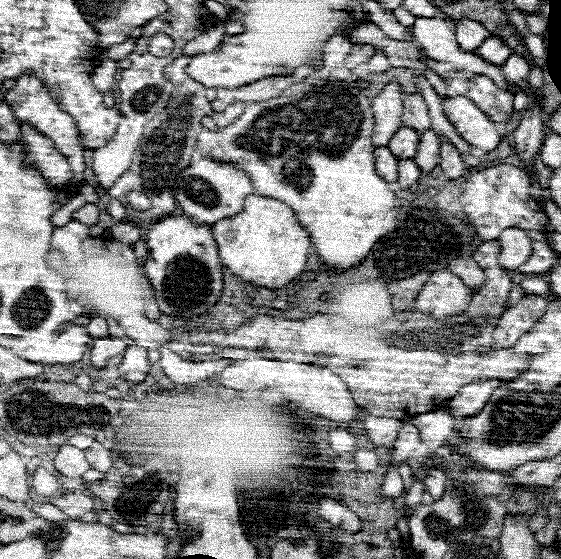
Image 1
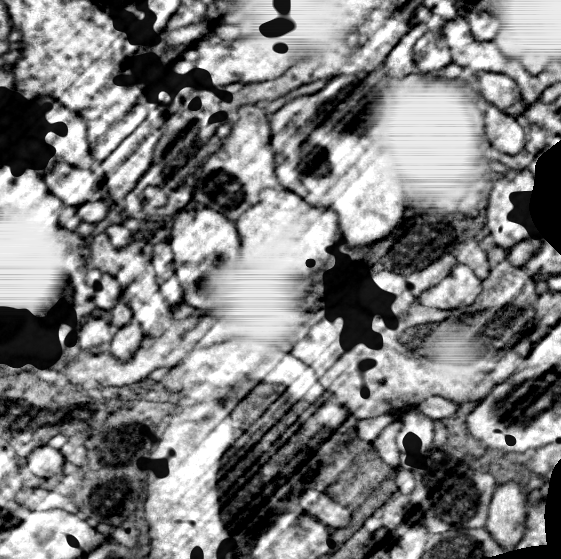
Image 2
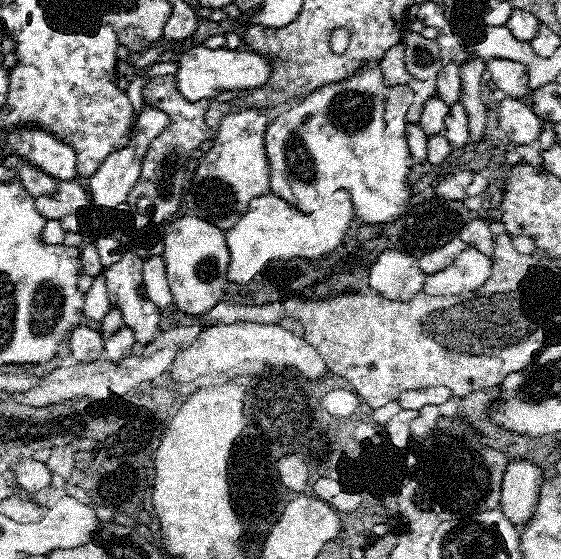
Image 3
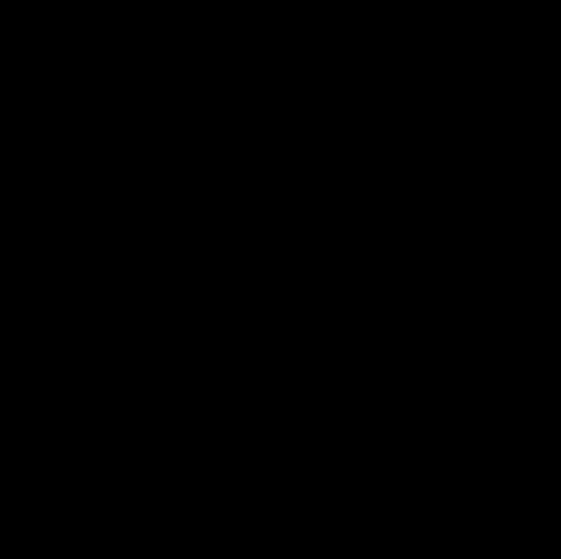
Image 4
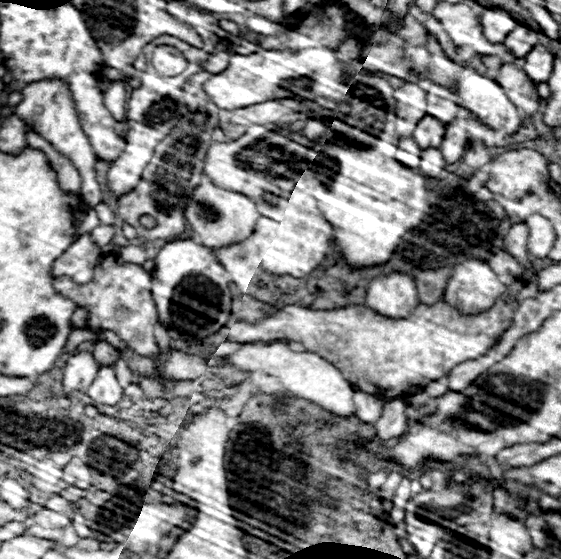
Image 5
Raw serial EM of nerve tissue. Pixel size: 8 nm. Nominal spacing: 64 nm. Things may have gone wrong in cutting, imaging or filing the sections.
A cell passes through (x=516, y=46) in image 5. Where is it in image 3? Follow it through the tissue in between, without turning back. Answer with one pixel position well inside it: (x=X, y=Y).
(x=525, y=27)

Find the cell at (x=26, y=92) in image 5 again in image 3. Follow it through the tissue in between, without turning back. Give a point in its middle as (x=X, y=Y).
(x=39, y=146)

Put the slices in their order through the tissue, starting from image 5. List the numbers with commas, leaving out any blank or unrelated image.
5, 1, 2, 3

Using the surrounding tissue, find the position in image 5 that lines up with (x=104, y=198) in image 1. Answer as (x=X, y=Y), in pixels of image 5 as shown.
(x=114, y=217)

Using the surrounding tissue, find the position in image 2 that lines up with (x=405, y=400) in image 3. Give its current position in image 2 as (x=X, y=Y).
(x=394, y=412)

